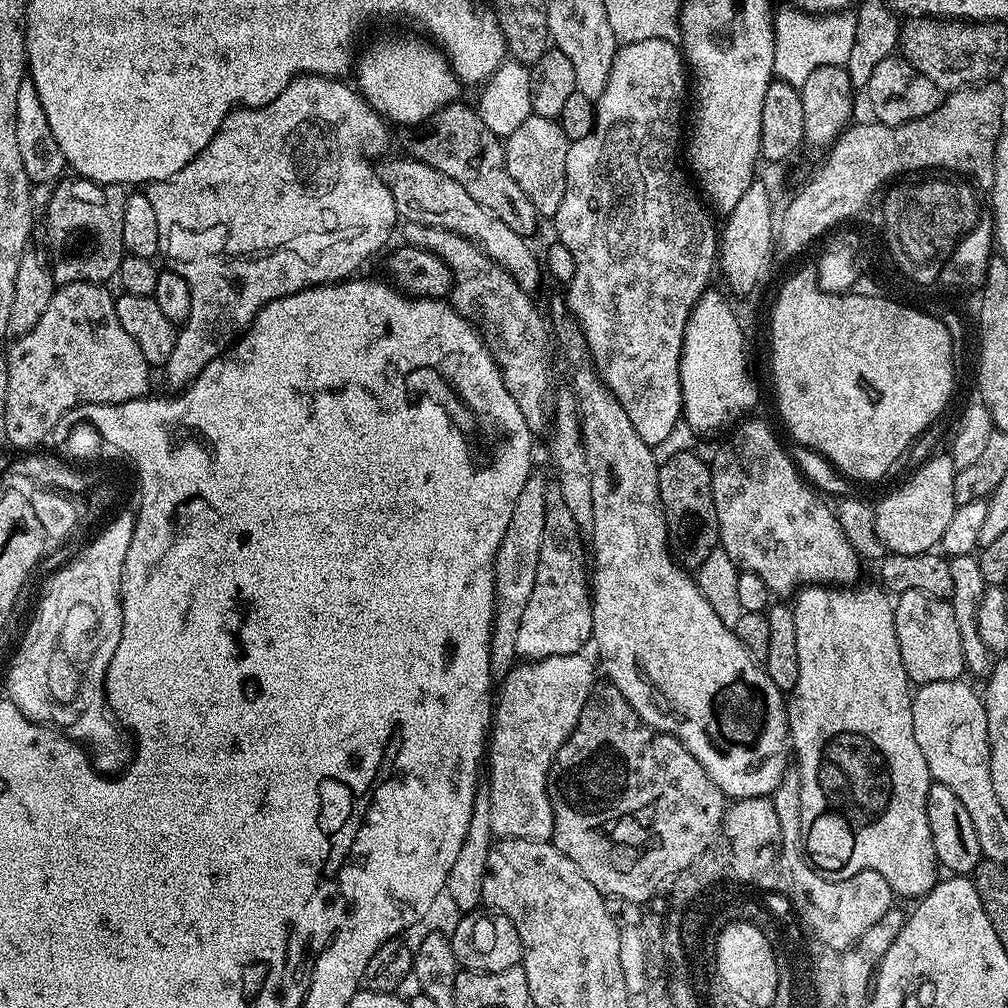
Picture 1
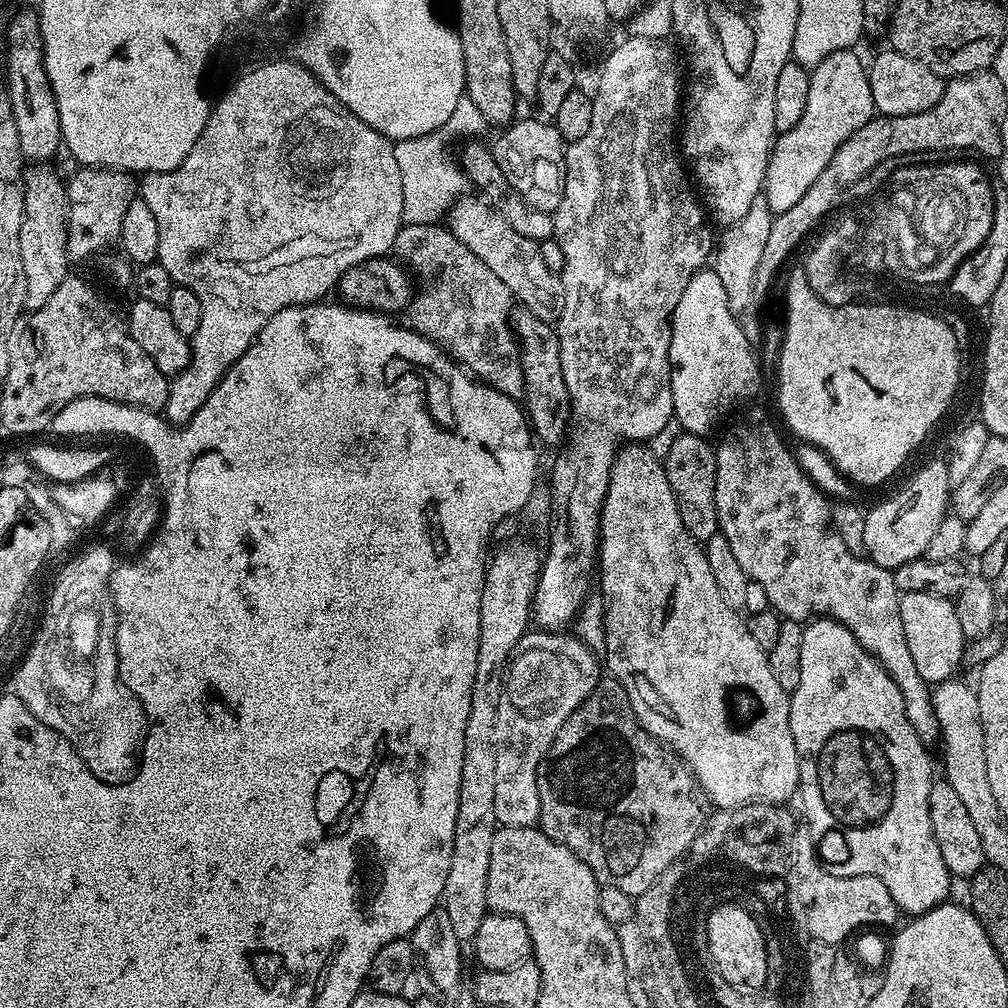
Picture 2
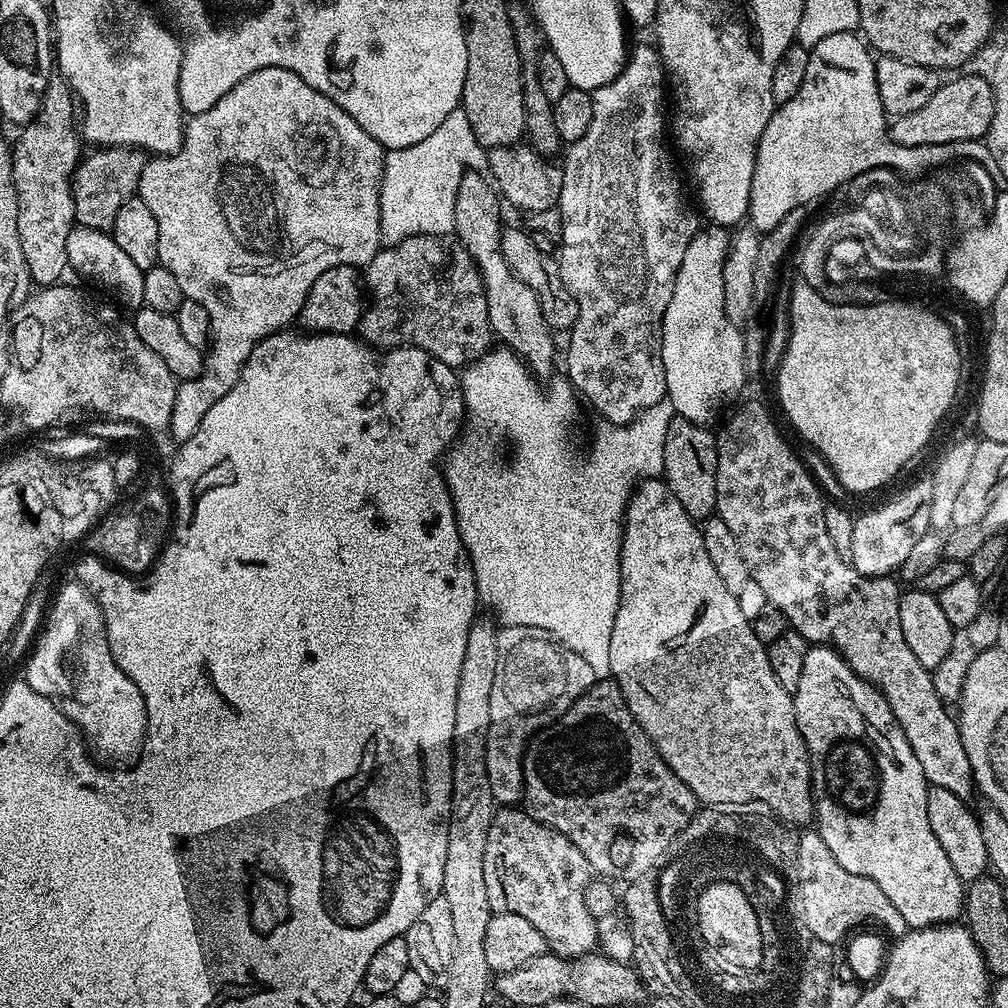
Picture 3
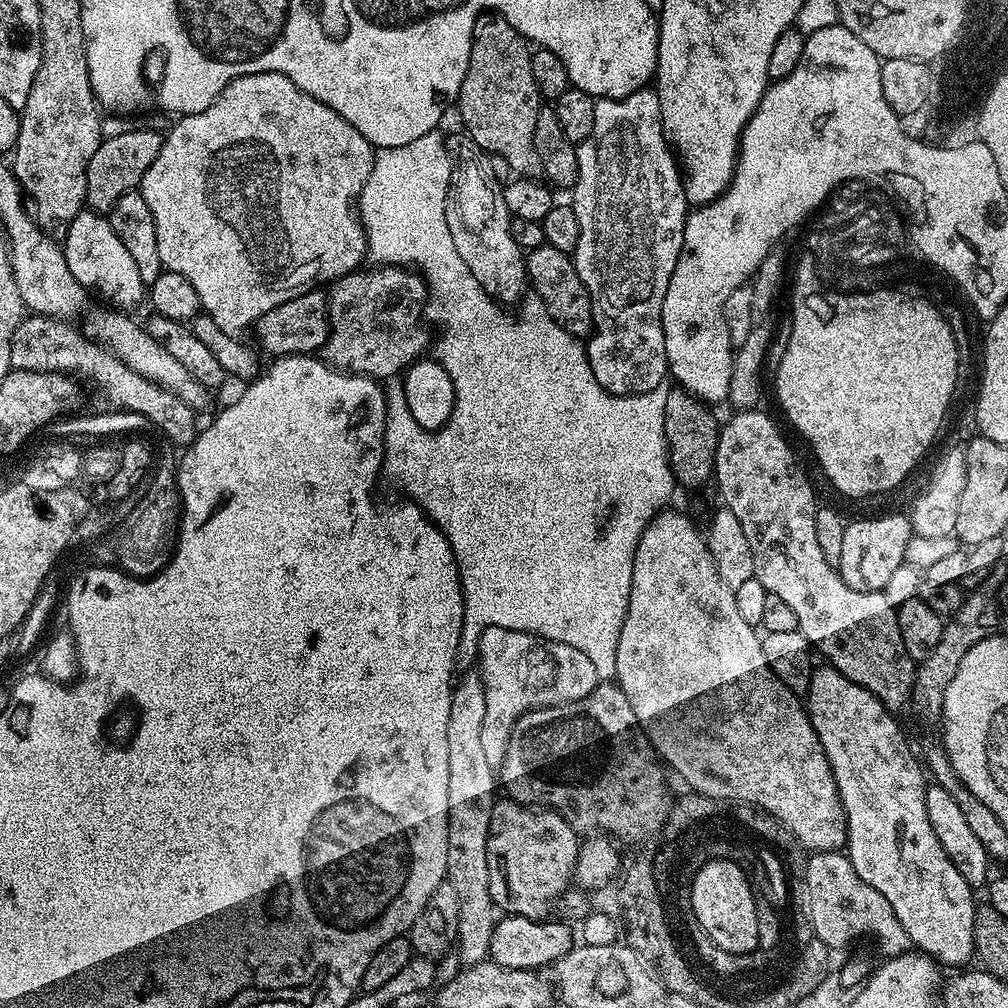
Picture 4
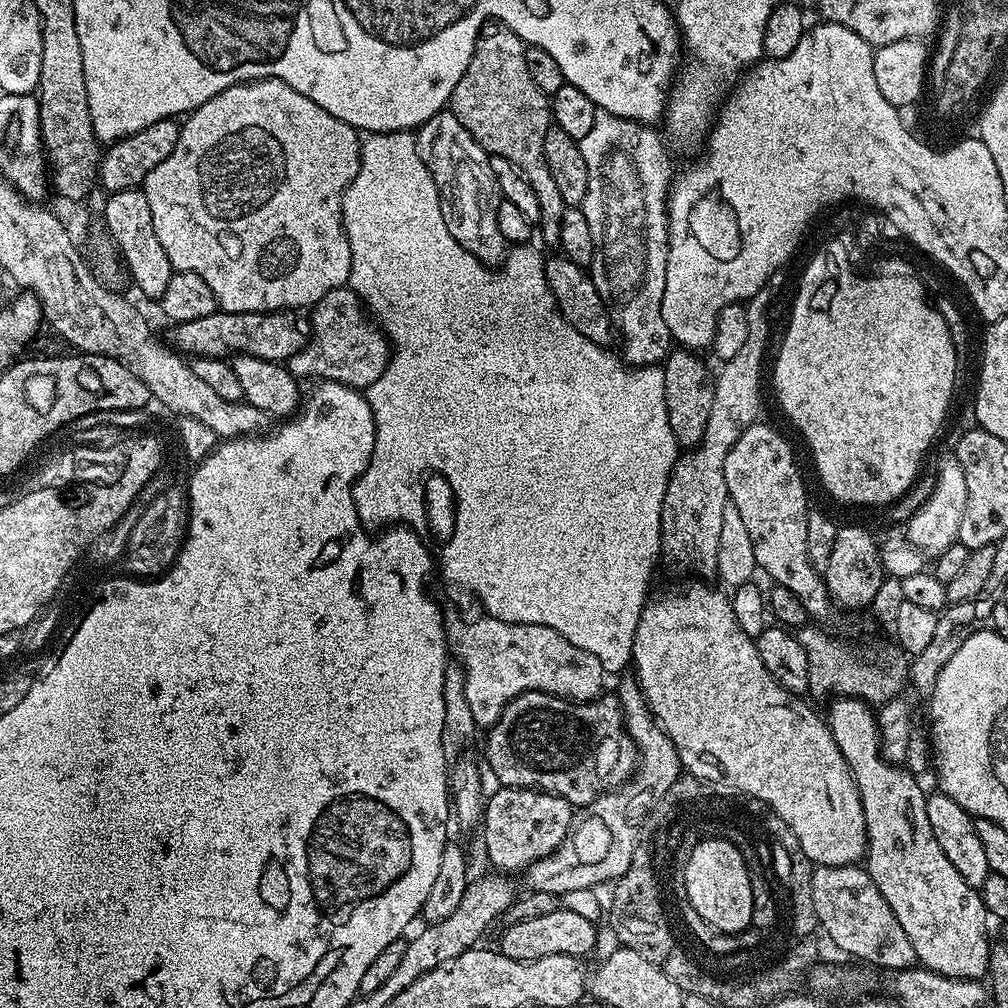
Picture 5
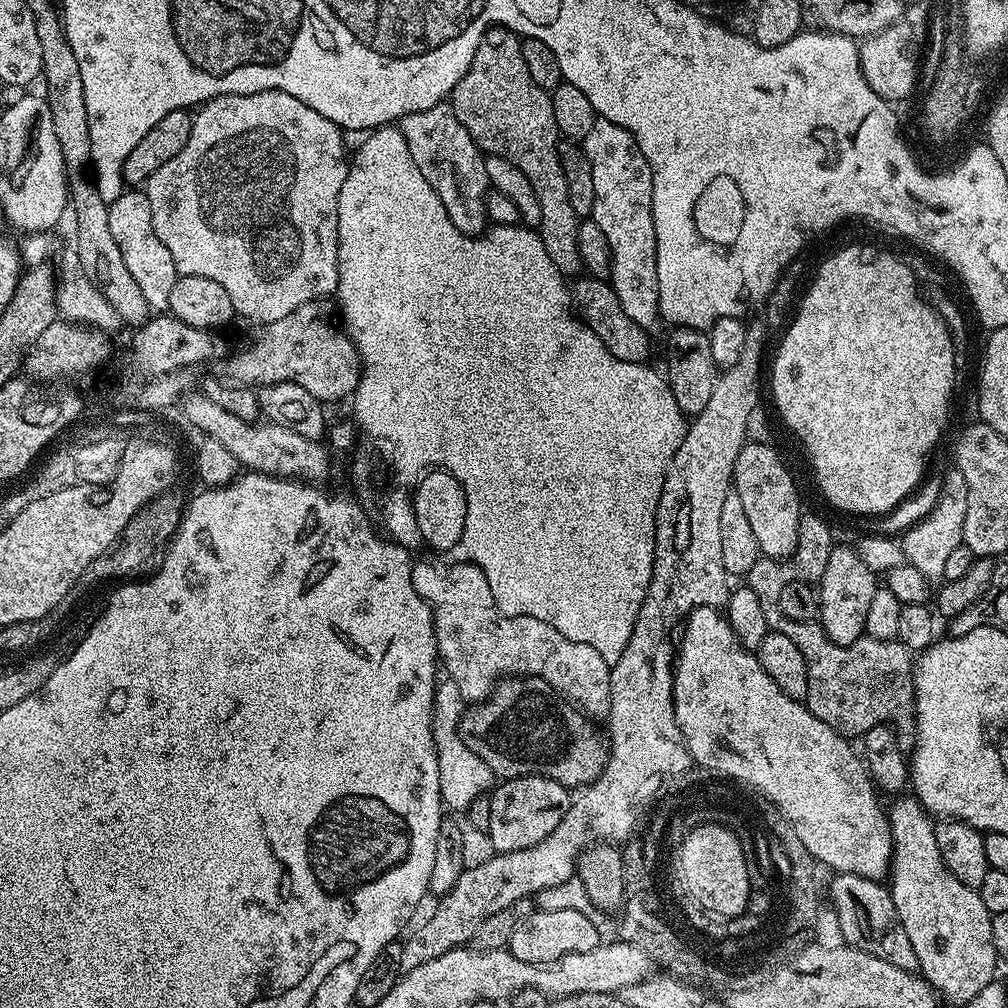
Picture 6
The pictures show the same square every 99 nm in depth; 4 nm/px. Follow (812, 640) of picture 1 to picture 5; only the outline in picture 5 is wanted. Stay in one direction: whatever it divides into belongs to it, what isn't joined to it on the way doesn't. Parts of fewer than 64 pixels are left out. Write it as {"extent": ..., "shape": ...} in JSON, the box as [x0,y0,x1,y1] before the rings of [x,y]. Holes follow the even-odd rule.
{"extent":[826,698,990,981],"shape":[[[836,698],[831,704],[826,723],[860,791],[868,831],[866,870],[874,886],[890,902],[923,967],[950,978],[983,981],[990,972],[990,939],[984,929],[990,917],[979,891],[962,882],[962,874],[954,870],[934,839],[926,814],[928,796],[920,789],[921,781],[907,767],[885,760],[880,752],[876,712],[869,705],[851,698]]]}

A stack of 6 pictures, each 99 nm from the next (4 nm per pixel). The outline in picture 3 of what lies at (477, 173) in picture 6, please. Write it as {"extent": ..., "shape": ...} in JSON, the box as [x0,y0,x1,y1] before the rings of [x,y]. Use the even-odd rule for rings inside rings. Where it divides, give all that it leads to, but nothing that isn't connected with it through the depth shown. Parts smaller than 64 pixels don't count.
{"extent":[454,170,557,377],"shape":[[[472,170],[464,173],[458,190],[458,198],[454,202],[455,239],[472,255],[478,266],[486,290],[488,321],[495,339],[503,347],[516,353],[528,365],[533,376],[551,377],[553,375],[552,363],[556,360],[555,338],[557,337],[554,335],[554,329],[546,322],[546,318],[542,318],[542,306],[534,290],[530,290],[530,286],[526,286],[522,278],[512,273],[502,254],[500,249],[502,231],[500,204],[502,205],[502,200],[495,187],[483,175],[481,176],[475,176]]]}

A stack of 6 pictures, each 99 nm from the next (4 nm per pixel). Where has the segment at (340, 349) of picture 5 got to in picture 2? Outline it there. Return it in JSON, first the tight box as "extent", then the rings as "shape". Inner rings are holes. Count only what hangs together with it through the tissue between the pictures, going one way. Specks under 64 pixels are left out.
{"extent":[392,223,524,401],"shape":[[[405,223],[394,238],[392,252],[395,259],[406,262],[414,277],[414,295],[406,309],[407,327],[427,340],[433,340],[475,379],[498,389],[514,401],[523,401],[524,375],[520,361],[520,346],[516,342],[516,333],[512,330],[511,321],[514,297],[506,282],[495,276],[494,270],[490,270],[490,266],[486,266],[486,262],[482,262],[478,254],[462,246],[462,242],[458,242],[458,238],[454,238],[454,234],[439,223]]]}

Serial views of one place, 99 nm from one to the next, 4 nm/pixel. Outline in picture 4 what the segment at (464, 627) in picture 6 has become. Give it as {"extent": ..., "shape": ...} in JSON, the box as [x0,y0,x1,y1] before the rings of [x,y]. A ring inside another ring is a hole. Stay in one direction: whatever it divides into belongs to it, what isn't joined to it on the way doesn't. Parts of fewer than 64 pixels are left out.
{"extent":[478,628,598,770],"shape":[[[488,628],[480,635],[478,671],[486,694],[482,746],[490,766],[497,770],[506,758],[510,730],[514,730],[514,722],[520,717],[522,709],[572,704],[586,698],[598,683],[594,665],[586,654],[582,654],[582,650],[535,636],[533,632],[515,632],[505,628]]]}

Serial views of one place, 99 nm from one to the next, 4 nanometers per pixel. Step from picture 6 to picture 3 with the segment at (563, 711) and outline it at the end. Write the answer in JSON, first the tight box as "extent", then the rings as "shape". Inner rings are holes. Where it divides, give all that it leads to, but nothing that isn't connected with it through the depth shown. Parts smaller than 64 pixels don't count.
{"extent":[522,680,693,876],"shape":[[[597,680],[572,703],[559,720],[532,735],[524,745],[524,799],[522,810],[530,818],[566,834],[586,858],[589,869],[618,876],[638,876],[662,856],[665,845],[674,843],[672,833],[687,826],[693,793],[652,744],[628,709],[615,680]]]}

